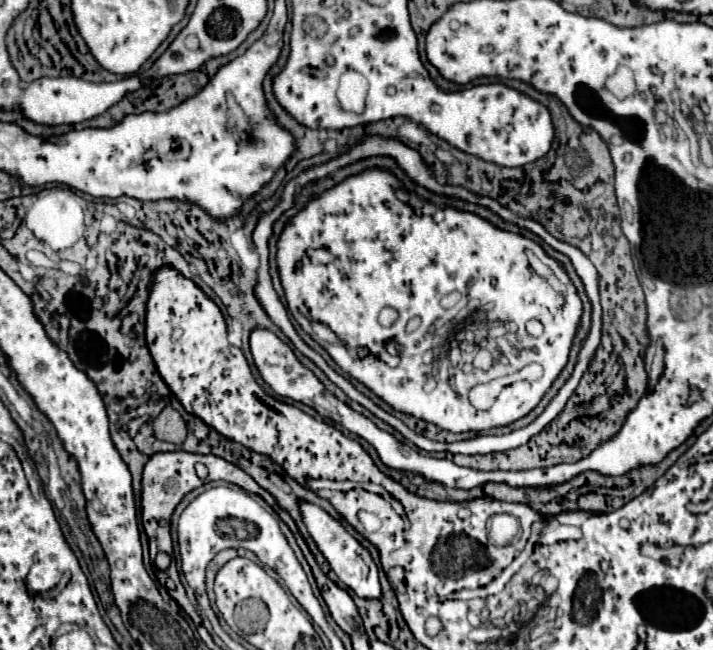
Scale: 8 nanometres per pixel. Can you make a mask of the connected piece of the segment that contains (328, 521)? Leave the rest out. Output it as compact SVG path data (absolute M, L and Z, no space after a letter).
M300 503L300 511L302 511L304 523L308 527L308 533L312 535L312 539L318 545L318 549L324 553L324 557L328 559L330 567L340 577L340 581L344 581L362 599L378 599L380 597L378 567L374 565L370 553L352 535L348 535L348 531L336 519L332 519L320 507L316 507L312 503Z

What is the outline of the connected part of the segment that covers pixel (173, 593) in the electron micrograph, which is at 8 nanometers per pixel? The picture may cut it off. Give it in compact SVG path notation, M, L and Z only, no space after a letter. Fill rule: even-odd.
M180 579L173 580L176 587L172 590L169 590L170 596L180 605L186 615L193 621L196 627L200 627L202 619L197 613L195 607L191 604L188 599L184 586L181 583Z

